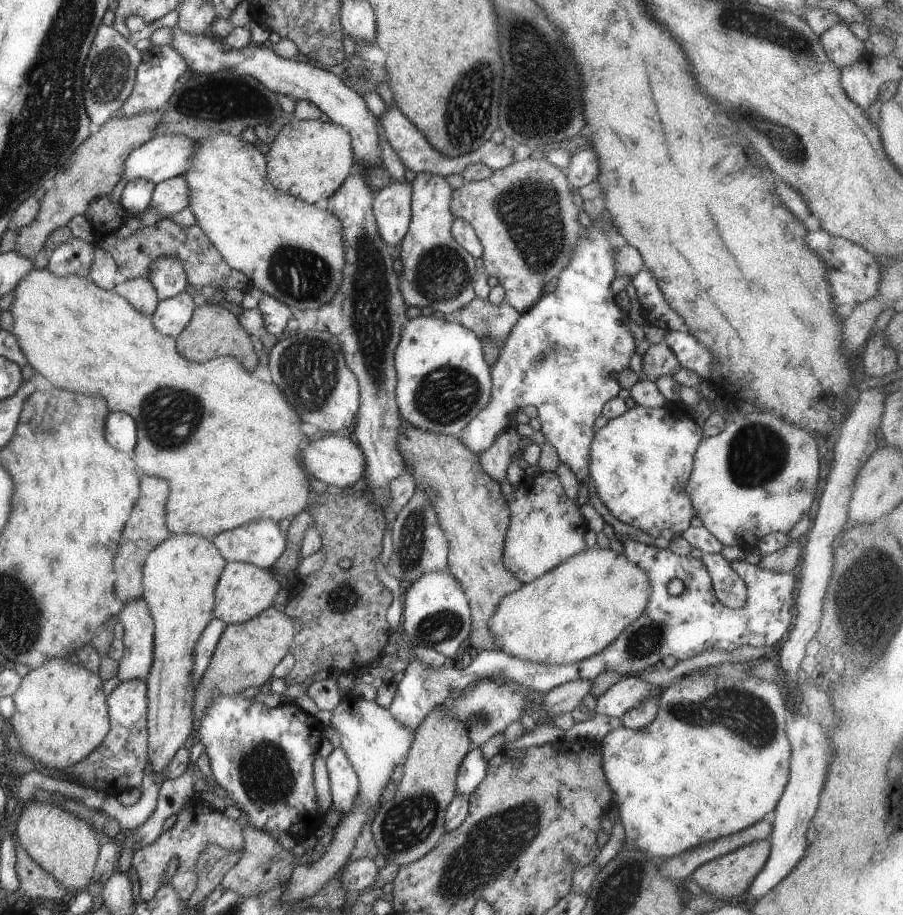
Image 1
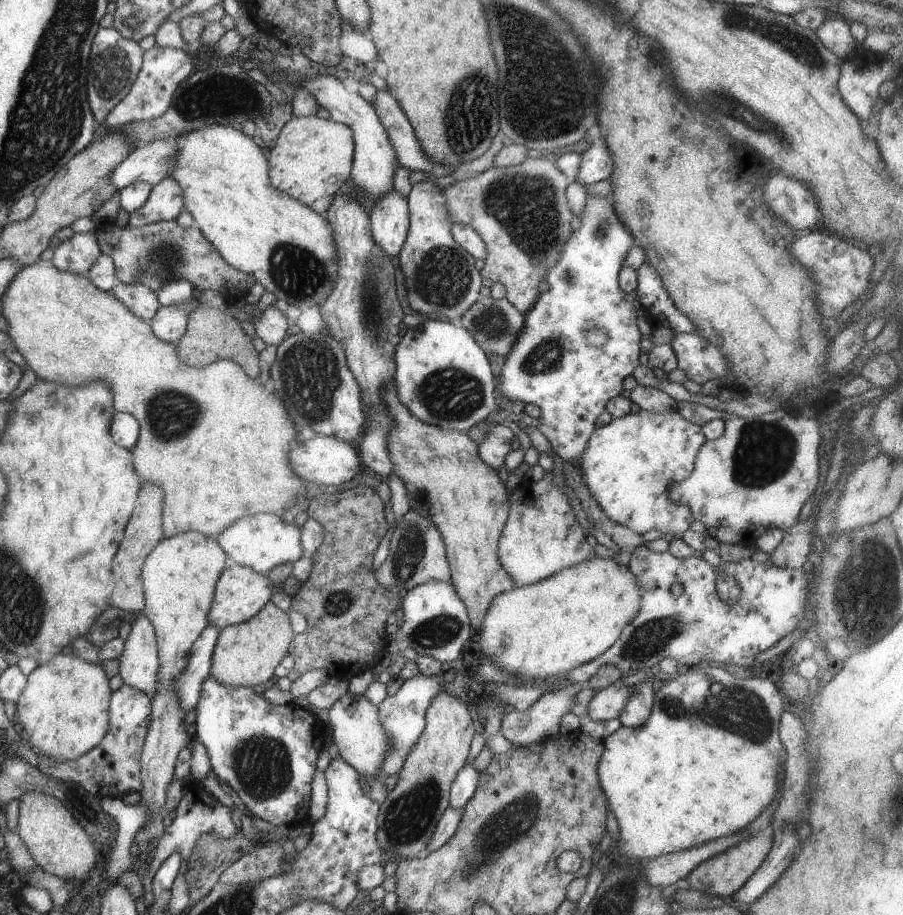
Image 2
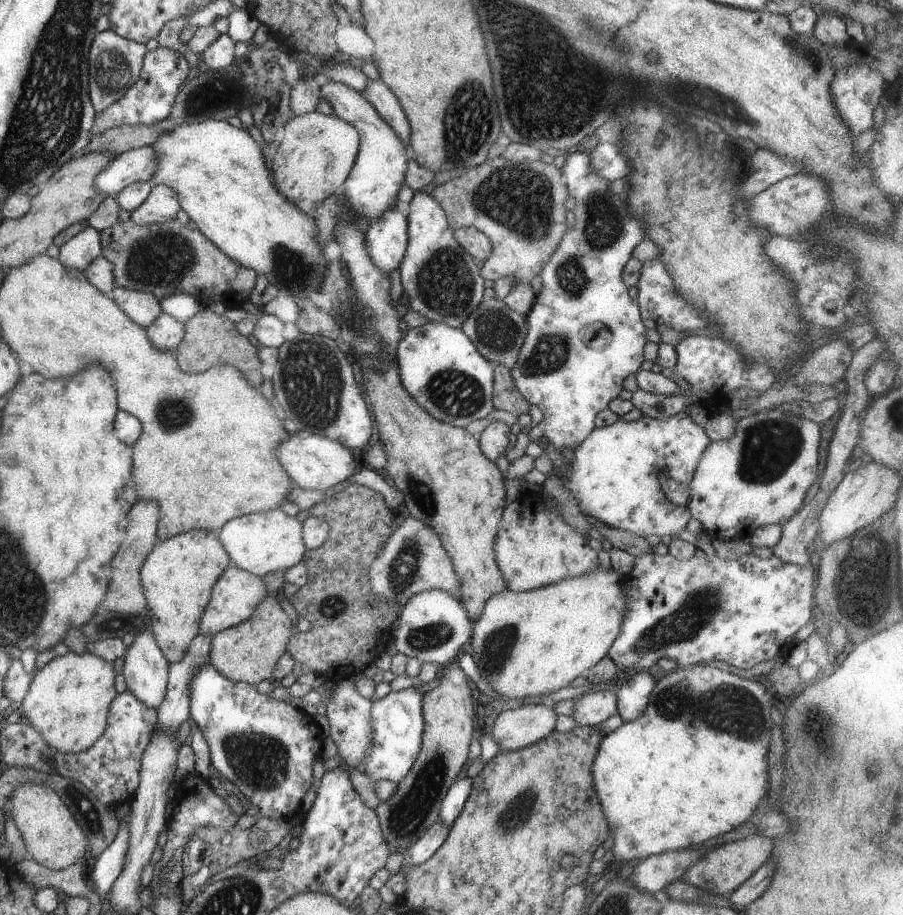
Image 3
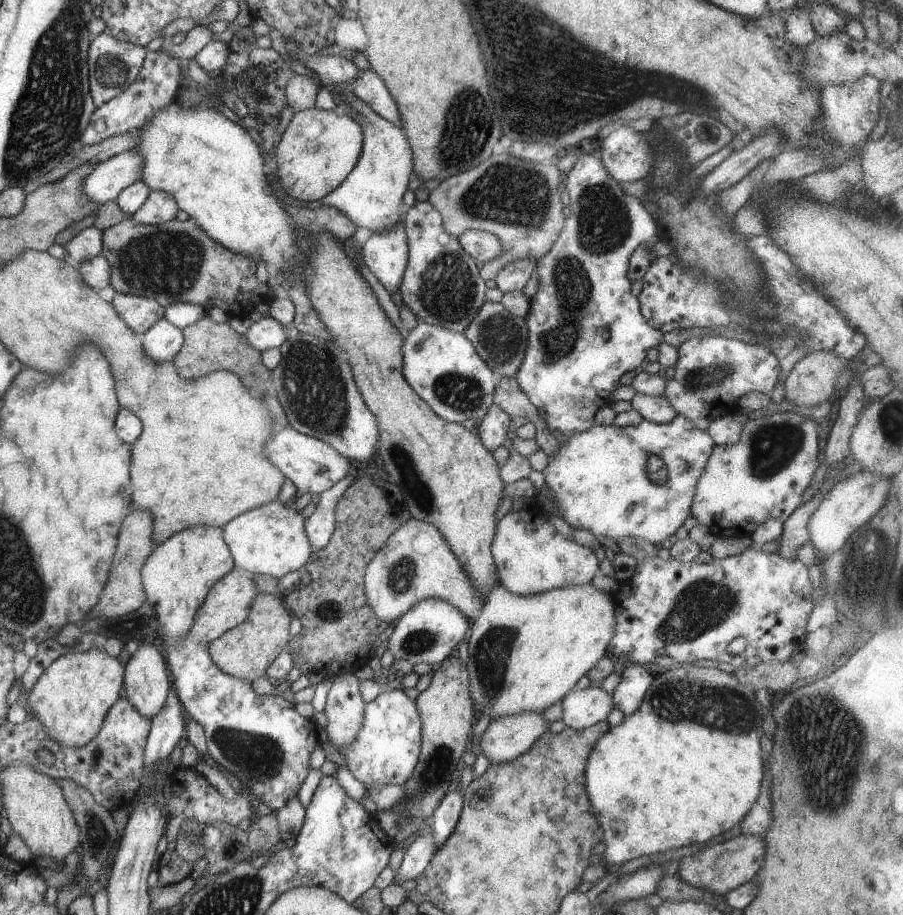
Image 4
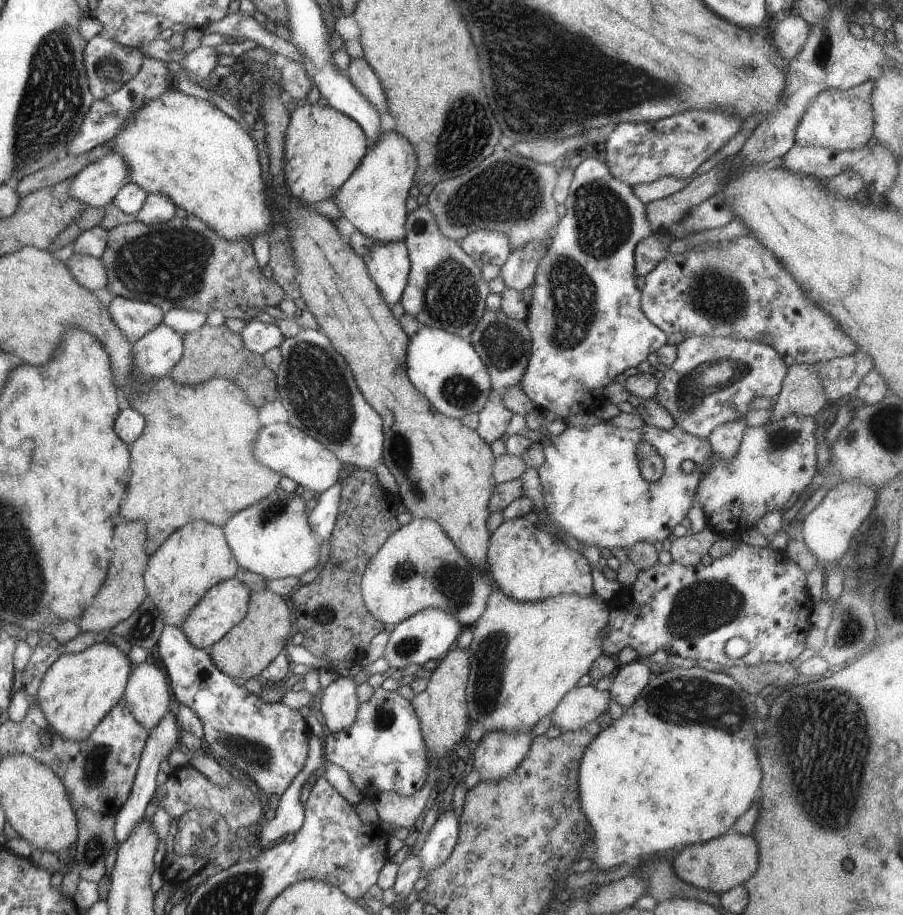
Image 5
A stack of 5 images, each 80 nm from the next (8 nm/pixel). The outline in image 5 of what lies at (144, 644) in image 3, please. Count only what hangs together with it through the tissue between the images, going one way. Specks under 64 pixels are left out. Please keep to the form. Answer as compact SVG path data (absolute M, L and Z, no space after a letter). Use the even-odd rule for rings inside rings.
M155 661L131 666L122 698L134 719L150 735L150 730L169 708L169 685Z

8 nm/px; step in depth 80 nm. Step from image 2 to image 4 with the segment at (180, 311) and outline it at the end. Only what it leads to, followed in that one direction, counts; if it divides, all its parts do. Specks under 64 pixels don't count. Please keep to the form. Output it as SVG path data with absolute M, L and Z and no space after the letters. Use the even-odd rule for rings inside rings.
M164 316L141 334L143 352L155 362L171 361L182 344L181 329L173 326Z

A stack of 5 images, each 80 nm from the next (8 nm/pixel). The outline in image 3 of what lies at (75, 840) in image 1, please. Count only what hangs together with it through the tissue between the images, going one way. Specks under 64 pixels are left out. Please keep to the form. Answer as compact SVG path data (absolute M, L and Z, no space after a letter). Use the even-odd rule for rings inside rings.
M23 783L13 791L7 804L13 815L29 858L51 870L67 868L76 861L85 862L88 844L85 835L59 795L51 788Z

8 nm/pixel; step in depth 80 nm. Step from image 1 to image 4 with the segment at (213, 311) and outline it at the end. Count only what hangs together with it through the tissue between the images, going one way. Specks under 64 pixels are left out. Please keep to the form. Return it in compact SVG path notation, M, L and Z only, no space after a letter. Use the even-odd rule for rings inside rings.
M208 314L199 317L194 323L181 329L183 344L172 358L177 374L184 379L194 379L218 370L231 371L249 388L253 398L261 398L265 392L268 369L261 364L260 352L255 350L244 335L240 335L229 327L228 322L216 323Z

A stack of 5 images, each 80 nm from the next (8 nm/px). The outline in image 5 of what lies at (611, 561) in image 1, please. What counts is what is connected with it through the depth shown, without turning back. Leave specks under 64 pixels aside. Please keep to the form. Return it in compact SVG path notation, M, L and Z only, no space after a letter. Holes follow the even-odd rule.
M491 582L485 608L474 626L470 626L472 639L466 652L470 667L465 689L468 726L481 724L483 733L531 731L538 720L551 714L561 697L575 687L591 663L604 652L604 646L597 644L597 640L602 638L608 620L607 603L594 593L585 596L561 593L545 600L518 601L506 597Z

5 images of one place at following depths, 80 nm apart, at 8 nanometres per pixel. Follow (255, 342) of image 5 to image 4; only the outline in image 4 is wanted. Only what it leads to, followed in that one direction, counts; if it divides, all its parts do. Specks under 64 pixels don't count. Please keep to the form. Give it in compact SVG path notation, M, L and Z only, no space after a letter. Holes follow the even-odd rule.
M263 315L257 322L251 322L244 337L255 350L262 352L275 346L280 347L283 344L286 339L283 327L271 315Z

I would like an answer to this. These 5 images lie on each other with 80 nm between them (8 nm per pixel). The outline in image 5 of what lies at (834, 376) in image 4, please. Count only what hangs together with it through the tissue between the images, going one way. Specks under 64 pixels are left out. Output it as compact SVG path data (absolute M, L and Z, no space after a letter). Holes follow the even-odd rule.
M797 363L787 367L768 421L789 415L813 417L817 410L825 406L826 398L816 364Z

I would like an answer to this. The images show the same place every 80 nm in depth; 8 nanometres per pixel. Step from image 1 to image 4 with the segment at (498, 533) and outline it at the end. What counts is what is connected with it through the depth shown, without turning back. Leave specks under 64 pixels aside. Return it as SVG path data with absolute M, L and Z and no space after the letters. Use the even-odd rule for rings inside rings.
M313 234L315 236L315 252L309 254L311 256L311 264L315 266L313 270L313 278L309 282L309 300L311 300L311 306L313 310L319 314L321 322L325 324L325 328L331 332L335 344L345 350L349 354L349 366L351 366L351 372L353 372L353 378L355 378L355 384L363 396L364 403L366 407L375 415L378 428L378 439L376 442L376 454L379 455L383 463L383 470L386 473L390 482L393 482L397 485L397 488L401 491L402 501L404 502L409 514L413 519L417 519L430 525L435 526L435 528L440 532L440 535L444 538L444 541L448 544L448 547L451 549L453 556L459 561L460 568L464 570L464 573L467 575L470 585L476 592L482 597L482 600L486 599L488 592L494 587L495 584L498 584L498 574L496 573L496 566L494 565L492 554L490 553L490 544L494 535L494 530L496 529L495 522L495 510L500 502L500 495L503 492L502 480L498 475L498 465L495 463L495 460L491 456L491 453L481 444L479 437L463 428L459 423L450 423L437 418L431 408L411 390L411 386L407 386L407 381L404 379L403 374L403 356L401 356L401 338L397 334L397 330L391 326L391 322L387 320L387 316L383 314L383 310L379 308L373 292L369 290L369 284L367 281L361 277L359 273L357 263L352 263L351 259L347 256L347 253L344 251L344 248L341 243L333 240L331 234Z

